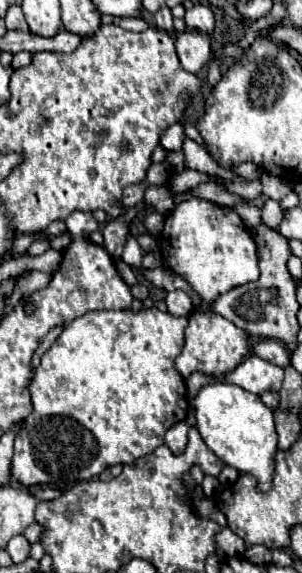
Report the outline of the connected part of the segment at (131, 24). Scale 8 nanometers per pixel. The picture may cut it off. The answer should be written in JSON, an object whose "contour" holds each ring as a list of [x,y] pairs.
{"contour":[[[112,18],[112,22],[133,32],[141,32],[148,28],[147,23],[142,18]]]}

